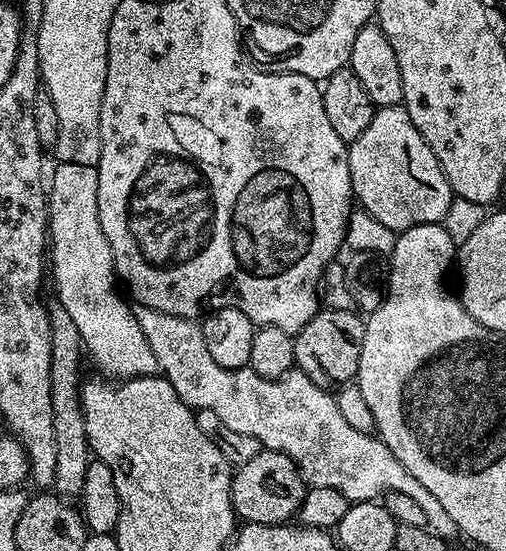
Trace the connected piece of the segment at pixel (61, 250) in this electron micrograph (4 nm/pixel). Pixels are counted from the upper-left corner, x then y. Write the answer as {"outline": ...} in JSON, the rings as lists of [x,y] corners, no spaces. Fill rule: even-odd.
{"outline":[[[58,162],[55,165],[54,179],[48,182],[48,262],[54,265],[54,290],[56,301],[64,304],[68,316],[80,328],[82,345],[85,353],[94,361],[99,375],[110,380],[128,378],[148,378],[159,373],[156,356],[152,356],[152,348],[148,348],[148,340],[144,340],[144,332],[140,332],[140,324],[136,320],[131,303],[118,295],[114,287],[116,275],[112,248],[108,244],[108,236],[104,236],[104,228],[100,228],[100,212],[96,192],[98,191],[98,168],[88,164],[68,164]]]}

